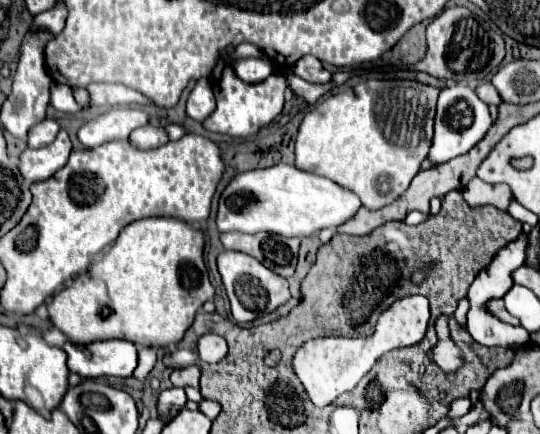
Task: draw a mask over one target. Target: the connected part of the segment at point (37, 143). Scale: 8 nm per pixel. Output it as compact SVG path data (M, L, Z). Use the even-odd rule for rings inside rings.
M45 119L41 125L37 125L37 127L33 127L31 131L29 131L29 147L43 147L43 145L49 145L55 137L57 137L57 133L59 133L59 123L57 121L53 121L53 119Z

